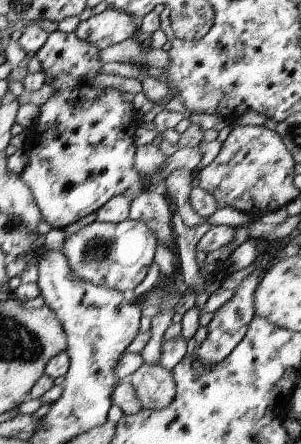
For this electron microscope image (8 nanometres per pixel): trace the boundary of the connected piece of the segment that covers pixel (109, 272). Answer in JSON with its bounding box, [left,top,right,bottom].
[62,220,156,292]

